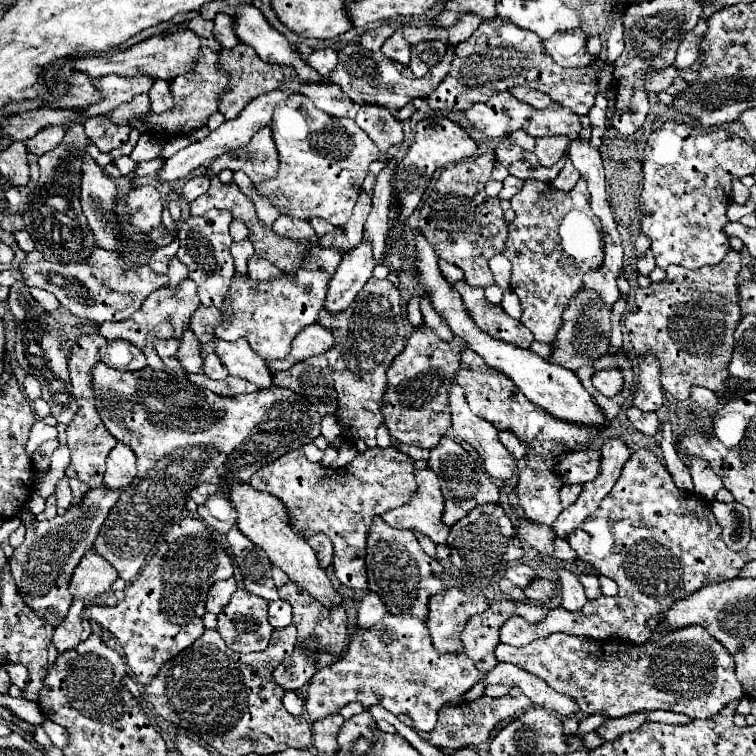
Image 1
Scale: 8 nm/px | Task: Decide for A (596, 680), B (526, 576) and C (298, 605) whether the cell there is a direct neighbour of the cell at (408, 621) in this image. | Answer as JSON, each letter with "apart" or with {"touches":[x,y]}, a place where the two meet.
{"A":{"touches":[543,681]},"B":"apart","C":{"touches":[331,662]}}

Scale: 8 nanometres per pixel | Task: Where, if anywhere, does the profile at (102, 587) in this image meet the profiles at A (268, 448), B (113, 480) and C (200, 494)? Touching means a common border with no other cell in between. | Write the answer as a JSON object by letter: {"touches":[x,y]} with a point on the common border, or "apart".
{"A":{"touches":[107,560]},"B":"apart","C":"apart"}

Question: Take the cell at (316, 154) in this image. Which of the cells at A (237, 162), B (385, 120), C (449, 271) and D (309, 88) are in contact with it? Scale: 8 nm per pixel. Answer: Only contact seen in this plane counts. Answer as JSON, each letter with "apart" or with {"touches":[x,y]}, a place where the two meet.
{"A":{"touches":[278,157]},"B":{"touches":[368,134]},"C":"apart","D":{"touches":[319,108]}}

